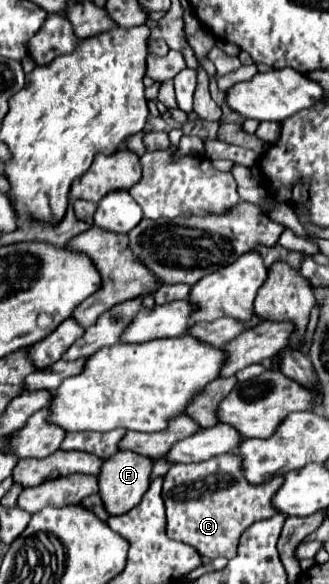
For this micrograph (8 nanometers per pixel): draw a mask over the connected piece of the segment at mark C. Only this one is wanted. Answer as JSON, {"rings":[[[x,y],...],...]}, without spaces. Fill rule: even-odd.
{"rings":[[[225,453],[201,463],[171,465],[163,477],[163,501],[167,509],[169,539],[191,545],[207,559],[231,559],[237,553],[239,535],[251,523],[267,519],[277,511],[271,507],[271,495],[281,487],[283,477],[275,477],[263,485],[251,485],[239,473],[239,455]]]}

